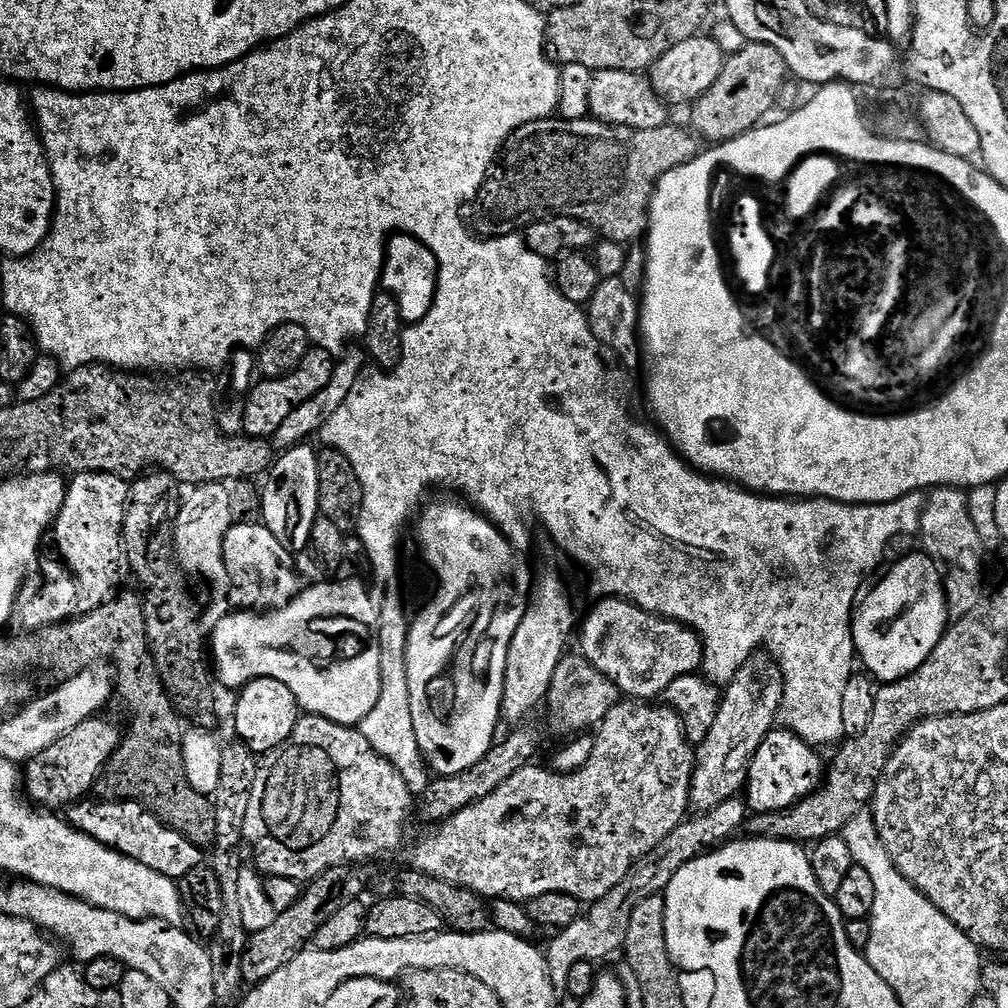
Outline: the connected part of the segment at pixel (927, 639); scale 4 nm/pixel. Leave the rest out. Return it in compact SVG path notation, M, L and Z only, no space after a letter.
M917 550L913 556L904 556L880 581L876 584L876 589L869 594L864 600L864 605L855 609L852 618L852 640L856 644L856 654L859 663L864 663L869 677L875 678L881 685L893 684L895 680L901 680L903 676L909 676L914 670L918 670L918 666L922 666L922 662L926 662L926 658L938 646L938 642L944 636L946 629L949 627L950 619L948 620L948 600L944 597L944 580L940 577L942 572L941 565L933 560L931 556L925 554L923 551Z

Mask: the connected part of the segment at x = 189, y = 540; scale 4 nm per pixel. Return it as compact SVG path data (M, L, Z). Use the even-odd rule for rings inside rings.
M223 483L201 484L193 487L192 492L183 497L180 513L176 519L176 525L172 531L172 546L177 564L184 569L185 576L189 581L201 584L204 588L212 591L212 600L216 604L228 604L230 600L230 585L226 566L224 565L224 538L234 523L230 514L230 494Z

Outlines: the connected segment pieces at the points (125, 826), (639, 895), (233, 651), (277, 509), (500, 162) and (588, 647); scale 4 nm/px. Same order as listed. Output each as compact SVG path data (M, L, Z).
M85 798L69 807L66 819L73 828L86 833L107 848L121 852L134 862L142 862L142 866L150 866L150 870L158 870L166 878L179 882L190 870L201 867L205 863L205 853L194 842L182 838L172 828L167 828L156 815L149 812L133 800L114 800Z
M740 798L722 802L721 805L714 807L709 812L689 815L677 828L670 830L670 834L666 834L666 838L662 838L662 842L655 848L651 856L644 856L637 860L636 865L626 874L626 878L622 878L622 882L618 882L618 886L614 886L614 890L610 890L610 894L606 894L600 900L591 901L586 910L581 911L578 919L563 925L557 931L560 933L549 942L548 948L546 947L548 973L557 989L563 990L566 986L566 977L570 974L570 966L575 966L578 962L586 962L587 960L601 962L600 960L614 955L615 952L617 955L626 942L626 930L630 930L630 914L634 910L634 906L638 902L642 902L642 898L661 895L670 886L674 874L678 874L678 870L682 870L682 866L686 866L696 857L702 856L705 852L729 841L736 834L734 832L745 825L749 815L750 809L747 803Z
M336 580L333 584L305 587L290 603L271 610L232 610L229 616L215 621L210 632L210 654L217 681L239 690L254 680L269 677L282 682L294 694L305 713L321 716L335 724L358 726L374 710L382 690L380 641L374 630L380 626L377 597L368 593L360 580Z
M312 446L287 449L284 456L273 463L262 484L262 523L265 528L290 550L307 549L312 539L312 527L320 515L318 494L318 455Z
M549 118L530 122L510 134L508 141L500 148L496 163L488 169L488 177L470 202L471 231L481 238L510 236L539 220L569 216L585 220L593 233L603 239L629 246L647 233L648 209L652 207L652 192L657 182L670 170L698 155L697 137L685 128L669 122L654 126L654 130L634 130L626 126L610 126L591 118Z
M600 598L595 603L592 613L583 617L578 632L579 651L600 673L613 680L625 697L655 701L663 697L674 678L701 671L704 642L687 624L648 612L623 598Z

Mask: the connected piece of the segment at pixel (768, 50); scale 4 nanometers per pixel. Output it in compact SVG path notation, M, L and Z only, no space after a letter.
M751 42L743 46L745 48L738 49L733 56L731 53L725 59L722 74L718 74L718 82L714 82L714 86L710 86L710 90L698 97L690 108L691 127L695 135L701 141L709 140L707 143L712 146L725 144L757 127L765 119L763 116L772 107L777 107L782 86L790 76L782 54L778 54L774 46Z

